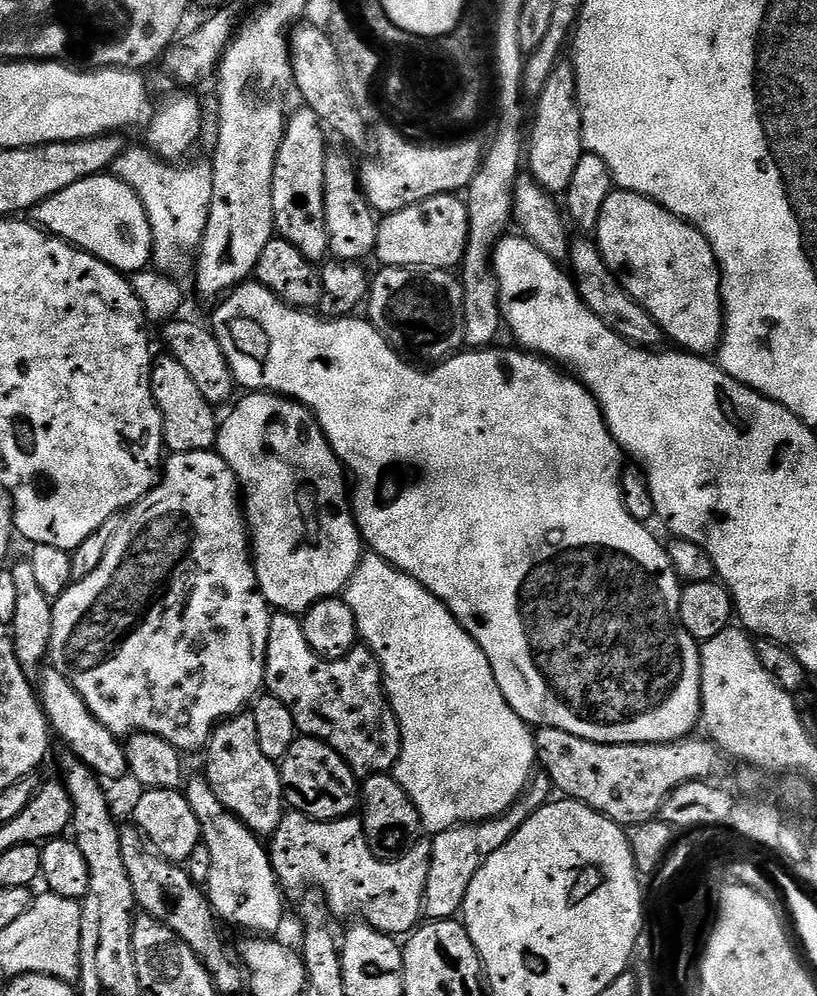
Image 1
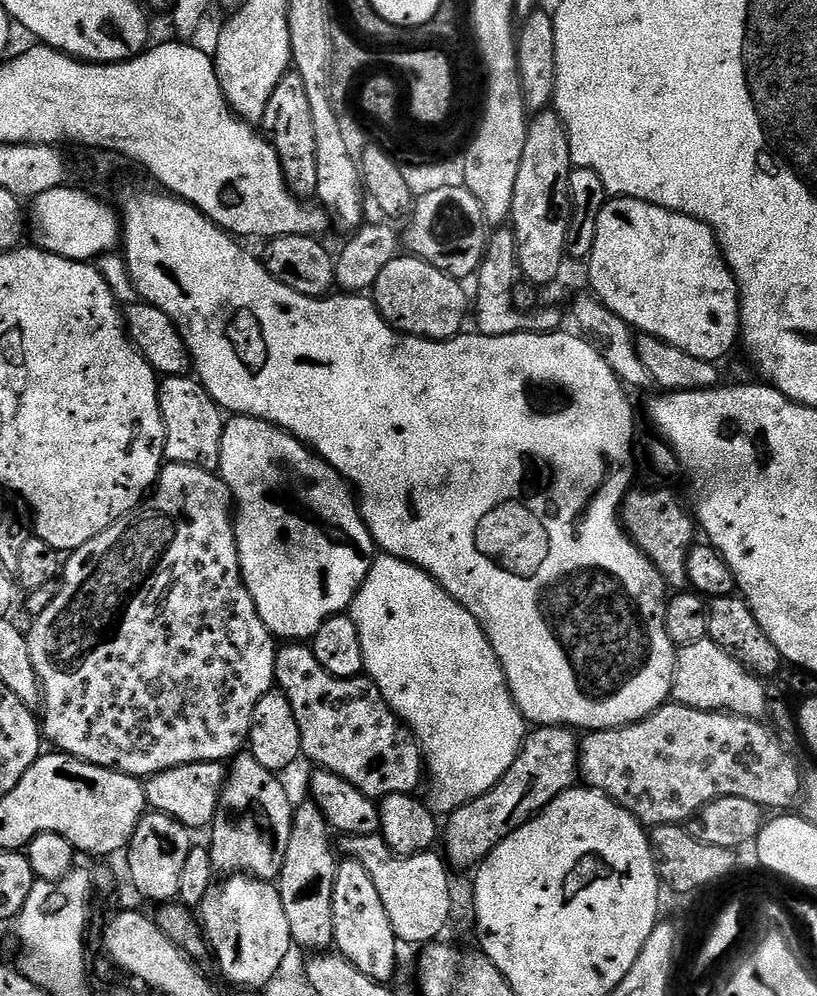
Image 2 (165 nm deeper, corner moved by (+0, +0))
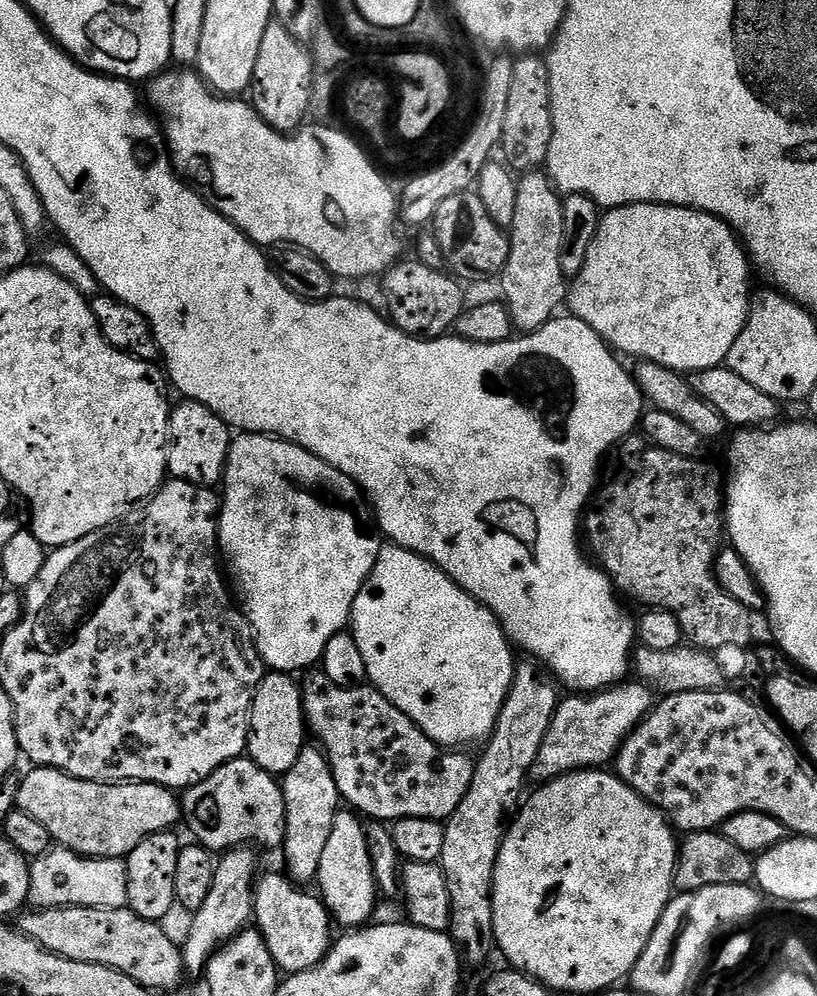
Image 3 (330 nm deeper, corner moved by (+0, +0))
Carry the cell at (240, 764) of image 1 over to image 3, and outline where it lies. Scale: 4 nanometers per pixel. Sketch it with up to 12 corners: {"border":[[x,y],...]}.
{"border":[[248,846],[219,857],[183,941],[189,977],[253,923]]}

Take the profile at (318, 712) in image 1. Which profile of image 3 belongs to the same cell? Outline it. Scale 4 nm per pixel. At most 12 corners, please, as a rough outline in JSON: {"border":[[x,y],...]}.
{"border":[[309,671],[307,727],[372,822],[444,822],[476,769],[377,688]]}

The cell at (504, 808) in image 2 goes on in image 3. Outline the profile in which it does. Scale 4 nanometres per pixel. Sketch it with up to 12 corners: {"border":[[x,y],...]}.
{"border":[[642,682],[557,704],[532,776],[611,765],[654,706]]}

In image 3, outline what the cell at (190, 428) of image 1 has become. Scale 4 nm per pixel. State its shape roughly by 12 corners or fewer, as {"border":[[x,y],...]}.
{"border":[[184,400],[171,409],[168,471],[223,481],[234,436],[218,414]]}

